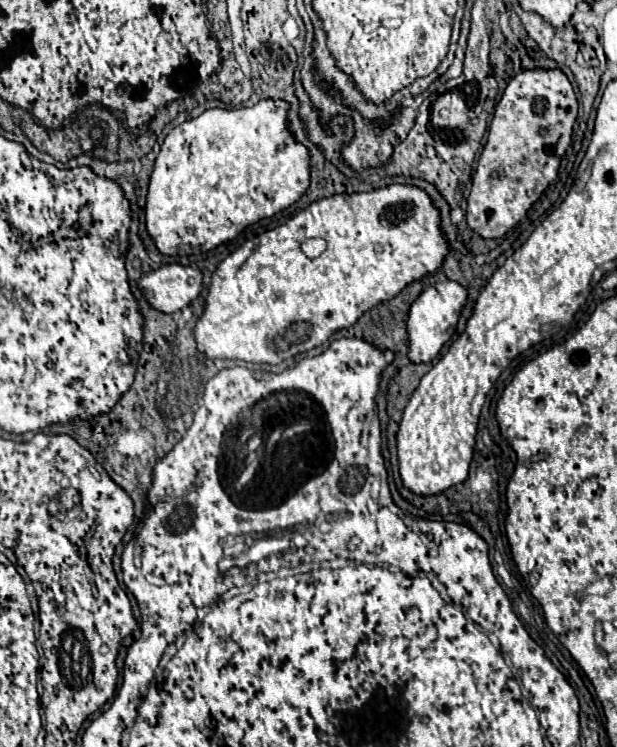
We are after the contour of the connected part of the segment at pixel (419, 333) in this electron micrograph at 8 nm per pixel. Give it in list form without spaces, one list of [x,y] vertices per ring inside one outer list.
[[[440,281],[420,293],[408,311],[406,331],[408,331],[408,359],[412,363],[430,363],[442,349],[442,345],[452,337],[458,315],[466,301],[466,289],[454,281]]]

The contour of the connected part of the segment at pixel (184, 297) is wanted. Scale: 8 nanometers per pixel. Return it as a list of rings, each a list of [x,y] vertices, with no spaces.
[[[164,265],[144,273],[138,289],[158,313],[176,313],[202,291],[202,273],[184,265]]]

